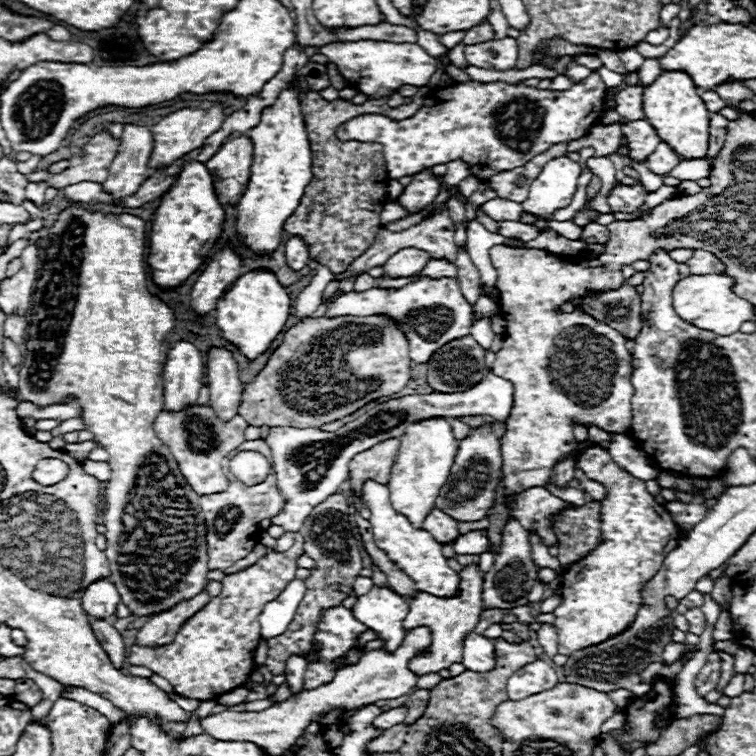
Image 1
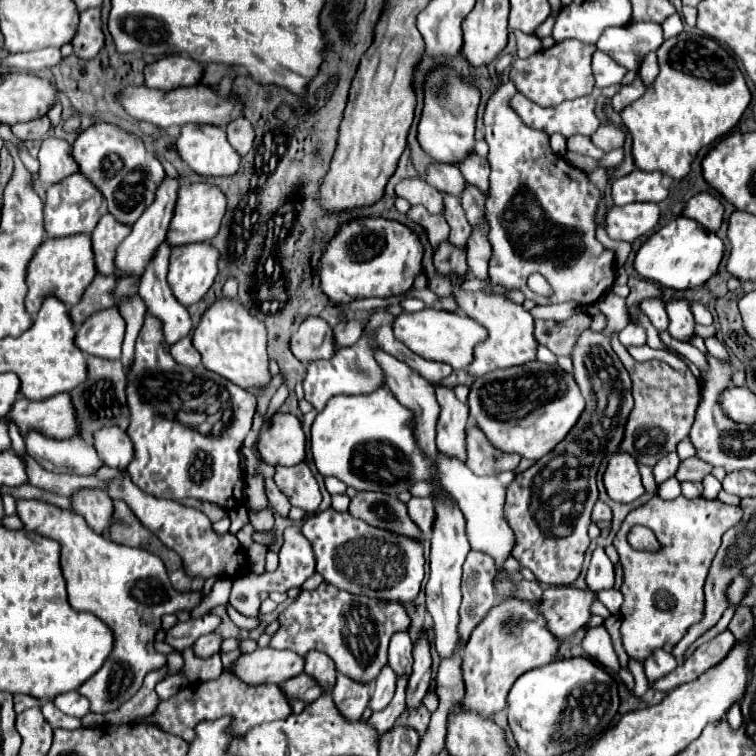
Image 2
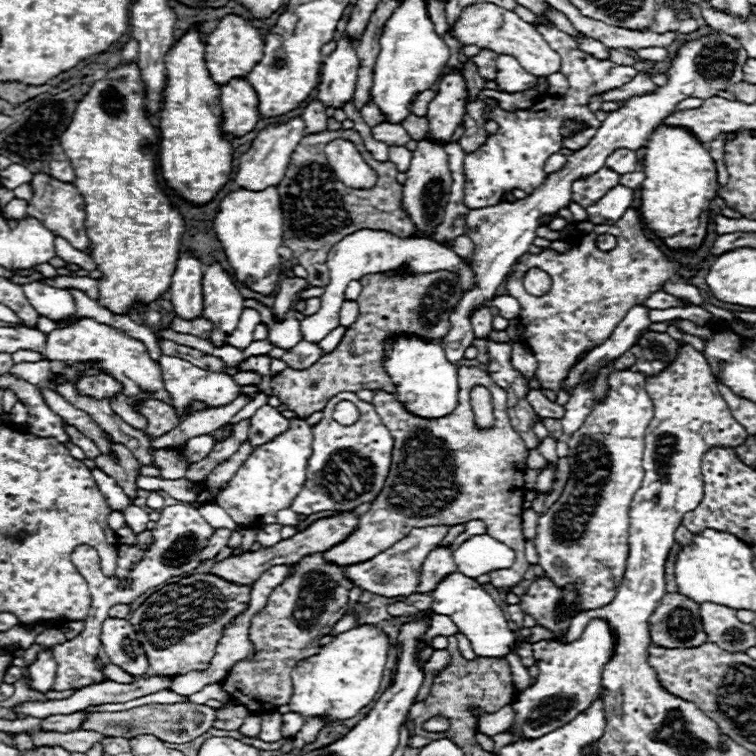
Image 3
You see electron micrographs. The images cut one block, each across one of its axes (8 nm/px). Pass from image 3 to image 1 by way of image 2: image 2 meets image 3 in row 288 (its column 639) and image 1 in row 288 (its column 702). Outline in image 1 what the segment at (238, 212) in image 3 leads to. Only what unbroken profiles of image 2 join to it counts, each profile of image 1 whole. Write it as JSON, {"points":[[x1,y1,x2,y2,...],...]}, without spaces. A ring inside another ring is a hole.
{"points":[[268,270,246,272,240,276,218,300,216,304,216,326,220,334,248,360,256,360,264,354,276,336,282,332,288,316,290,316,290,296,286,288,278,284,276,276]]}

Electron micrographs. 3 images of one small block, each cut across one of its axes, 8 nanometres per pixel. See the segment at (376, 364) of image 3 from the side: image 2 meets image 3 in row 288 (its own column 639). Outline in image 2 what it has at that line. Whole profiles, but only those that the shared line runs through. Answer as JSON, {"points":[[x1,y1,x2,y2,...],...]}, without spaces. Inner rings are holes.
{"points":[[618,332,610,336,610,342,632,378,632,396,634,396,634,408,624,426,624,438,620,442,620,448,632,454,640,464,654,466,662,456,674,452,678,442,688,436,690,426,694,422,696,406,700,402,698,380,690,370,686,372,674,370,672,366,660,360,636,362,628,354,628,350,620,344]]}

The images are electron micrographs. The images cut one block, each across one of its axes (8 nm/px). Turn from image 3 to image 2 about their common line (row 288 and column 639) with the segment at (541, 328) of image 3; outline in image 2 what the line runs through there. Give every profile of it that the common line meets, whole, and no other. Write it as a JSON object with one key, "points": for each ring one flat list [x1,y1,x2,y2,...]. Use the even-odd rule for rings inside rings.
{"points":[[654,496,650,502,626,516,614,538,614,546,620,554,620,564,624,570,624,582,620,586,624,596,624,604,620,608,620,632,630,658,644,662,652,650,662,648,666,642,678,642,692,624,700,622,704,614,702,588,706,572,720,546,722,534,736,526,740,518,740,506,706,498,688,500,684,496,674,500,662,500,660,496],[636,524,650,528,658,536,662,542,660,552,642,552,628,544,626,536]]}

